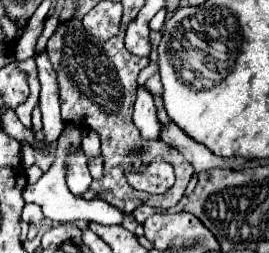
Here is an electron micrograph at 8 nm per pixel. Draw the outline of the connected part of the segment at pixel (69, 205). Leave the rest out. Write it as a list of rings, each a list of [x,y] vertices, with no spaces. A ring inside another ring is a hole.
[[[70,125],[62,131],[58,145],[56,145],[56,159],[52,163],[52,167],[38,179],[38,183],[28,185],[23,191],[23,198],[26,203],[36,203],[42,207],[44,217],[52,219],[52,221],[98,221],[102,225],[114,225],[114,223],[122,223],[124,221],[124,213],[120,213],[116,207],[110,207],[107,202],[96,199],[86,200],[82,197],[76,197],[68,191],[66,185],[66,169],[68,169],[68,155],[72,149],[82,149],[82,129],[76,125]]]

